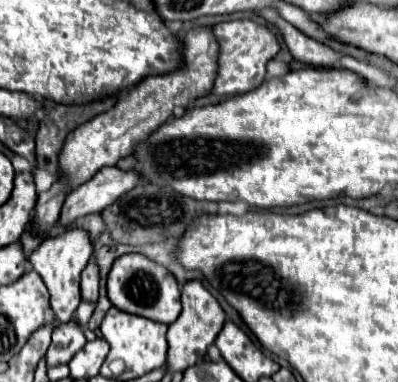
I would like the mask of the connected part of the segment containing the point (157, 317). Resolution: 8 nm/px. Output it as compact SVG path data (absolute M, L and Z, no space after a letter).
M128 253L114 261L112 271L108 275L108 297L114 307L120 311L140 315L158 323L174 323L182 311L180 305L180 285L176 277L160 263L140 255L140 253Z

